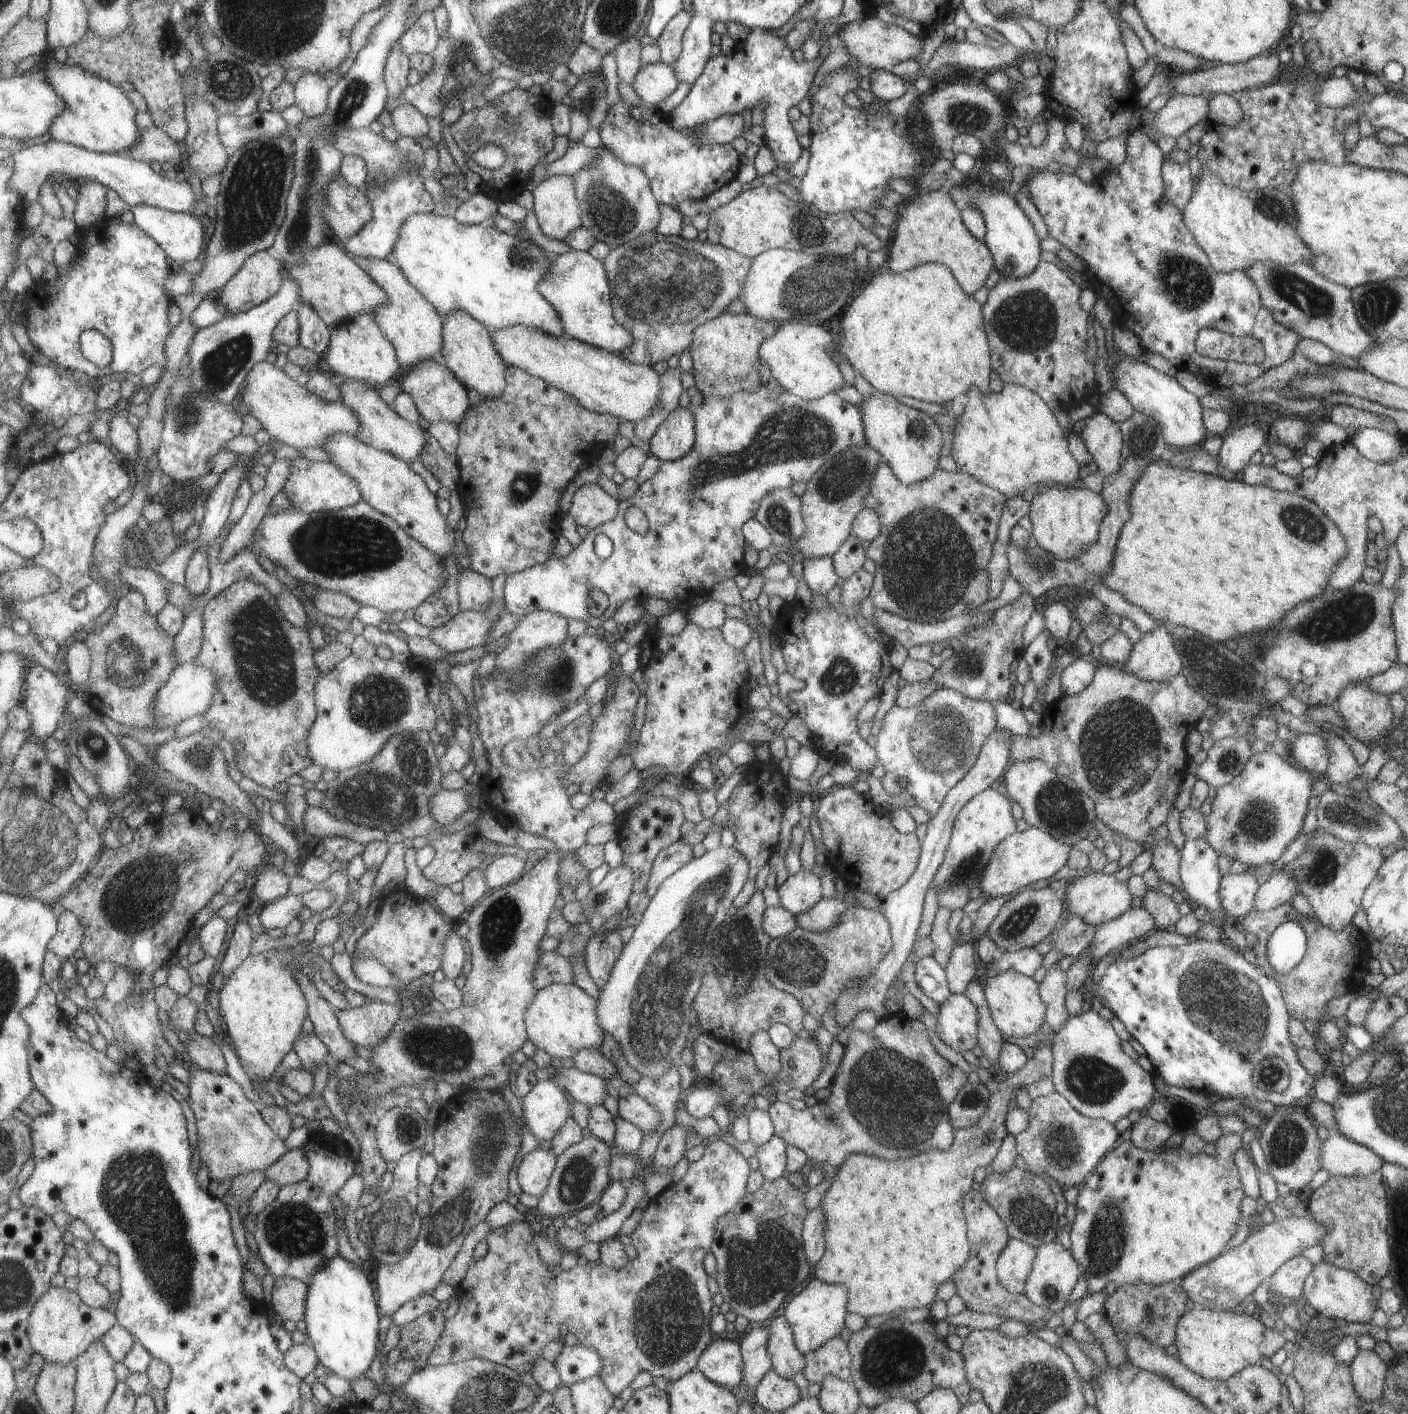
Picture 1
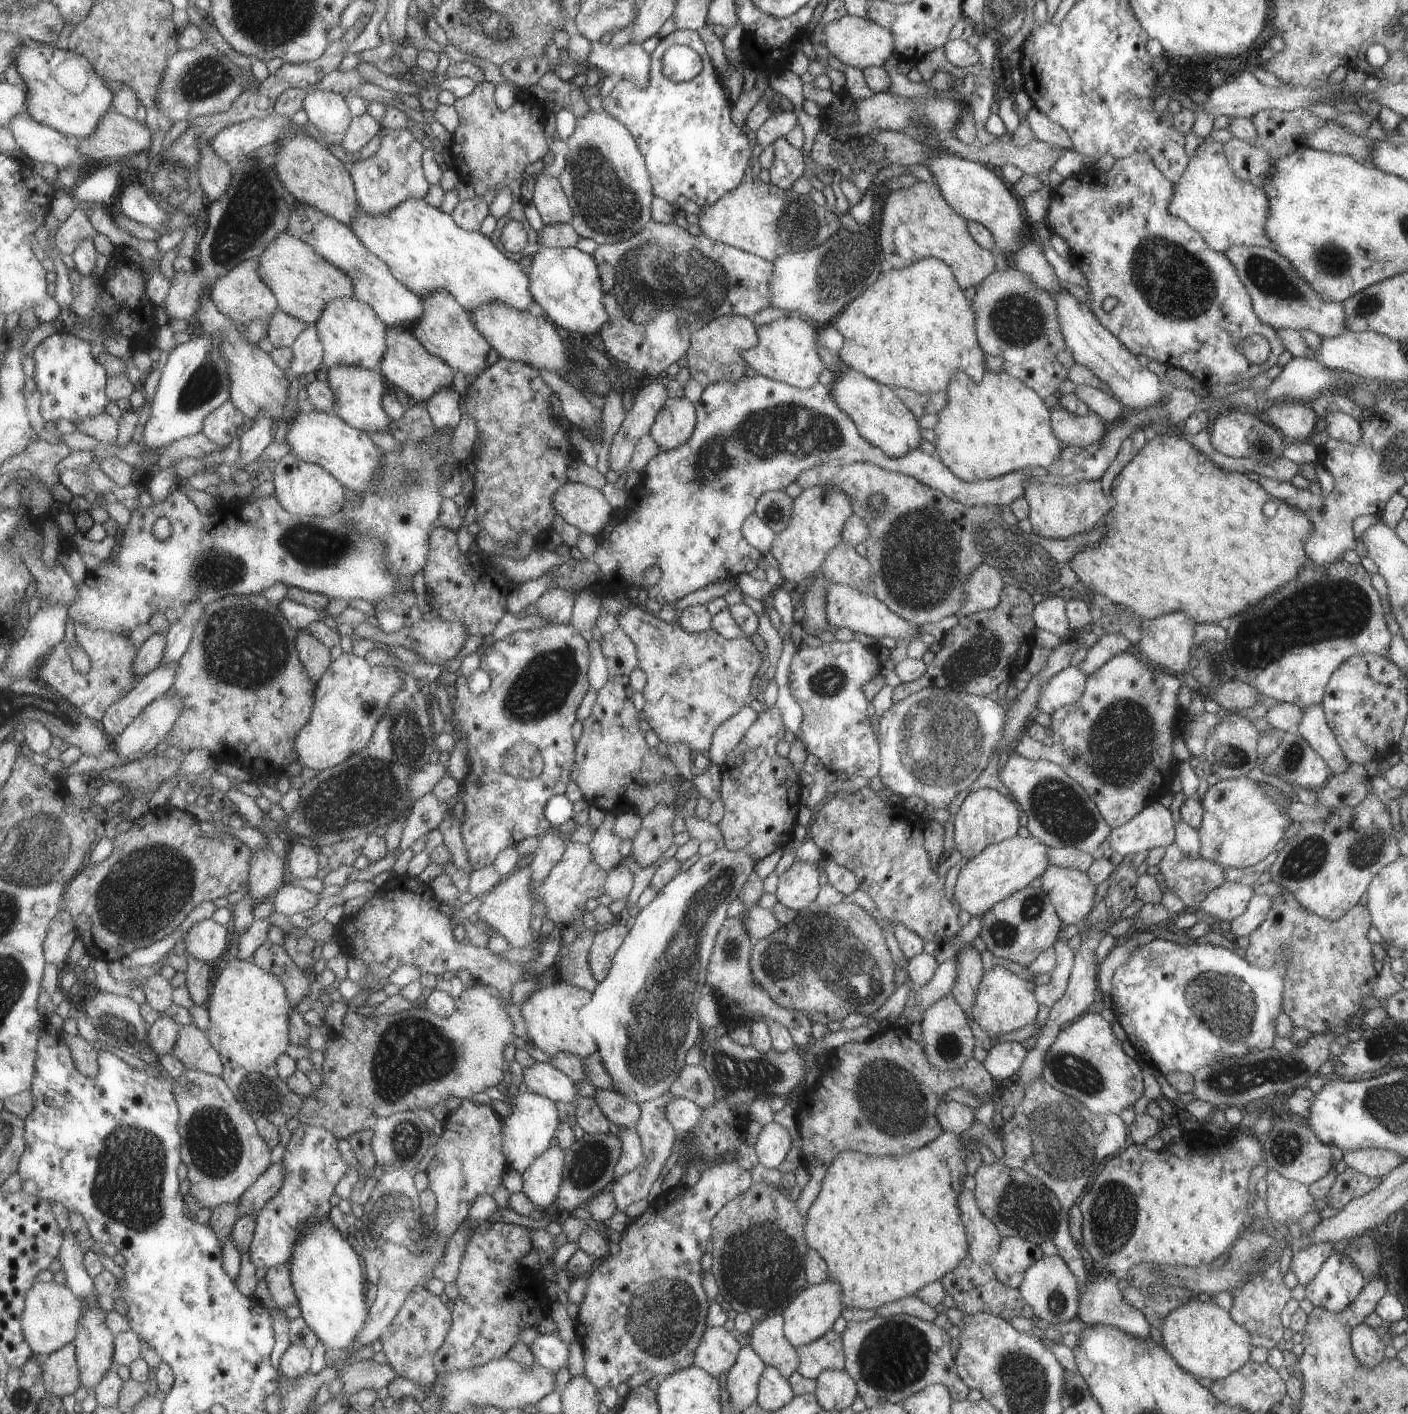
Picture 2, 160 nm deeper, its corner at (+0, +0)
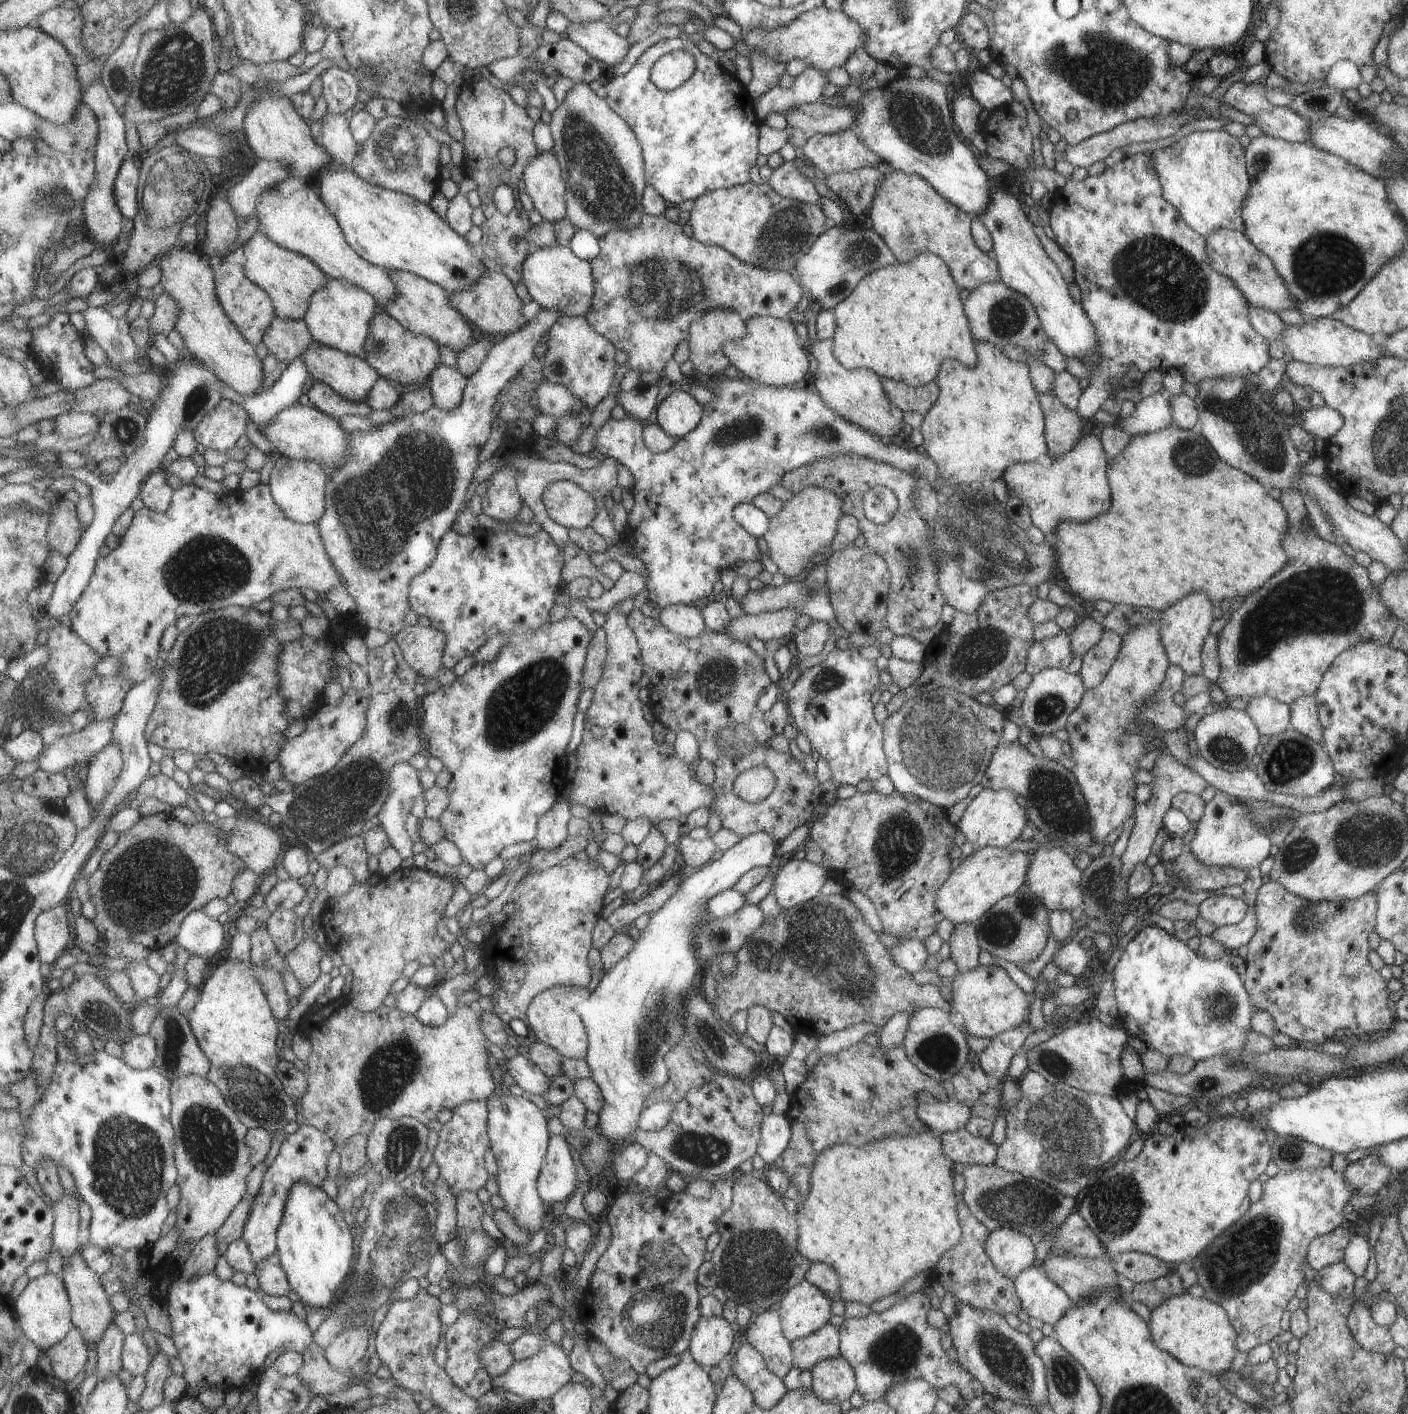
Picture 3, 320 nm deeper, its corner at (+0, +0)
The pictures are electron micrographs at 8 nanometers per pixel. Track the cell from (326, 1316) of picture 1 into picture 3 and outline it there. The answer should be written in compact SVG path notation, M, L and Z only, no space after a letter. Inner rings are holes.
M299 1179L289 1193L278 1228L278 1253L292 1290L304 1304L326 1310L331 1306L339 1284L345 1282L353 1264L353 1229L337 1200L321 1185Z

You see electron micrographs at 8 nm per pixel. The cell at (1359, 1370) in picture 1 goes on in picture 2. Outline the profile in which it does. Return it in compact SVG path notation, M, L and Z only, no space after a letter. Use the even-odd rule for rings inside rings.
M1359 1323L1351 1331L1351 1345L1357 1360L1366 1367L1375 1367L1384 1357L1380 1336L1365 1323Z

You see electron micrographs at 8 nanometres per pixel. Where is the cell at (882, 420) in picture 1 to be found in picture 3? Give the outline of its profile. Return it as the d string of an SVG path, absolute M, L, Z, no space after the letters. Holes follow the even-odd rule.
M806 337L805 344L806 350L817 361L816 370L813 373L813 384L815 384L821 400L840 417L843 417L843 422L849 421L865 431L877 434L883 440L902 440L902 412L895 408L895 405L889 403L883 394L879 383L880 376L877 376L876 372L868 368L846 369L832 352L832 338L810 341Z

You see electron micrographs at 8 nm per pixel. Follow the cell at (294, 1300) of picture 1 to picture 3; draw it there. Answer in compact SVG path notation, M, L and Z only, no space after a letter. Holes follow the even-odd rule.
M278 1252L268 1256L267 1259L261 1259L256 1264L254 1274L261 1290L269 1296L287 1296L292 1290Z

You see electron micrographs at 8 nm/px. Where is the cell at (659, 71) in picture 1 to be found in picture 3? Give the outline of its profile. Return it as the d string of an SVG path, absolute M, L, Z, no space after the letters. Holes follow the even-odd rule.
M609 19L584 22L569 22L567 34L579 46L582 46L593 58L600 60L609 70L621 62L627 54L631 43L627 37L615 32L609 26Z

